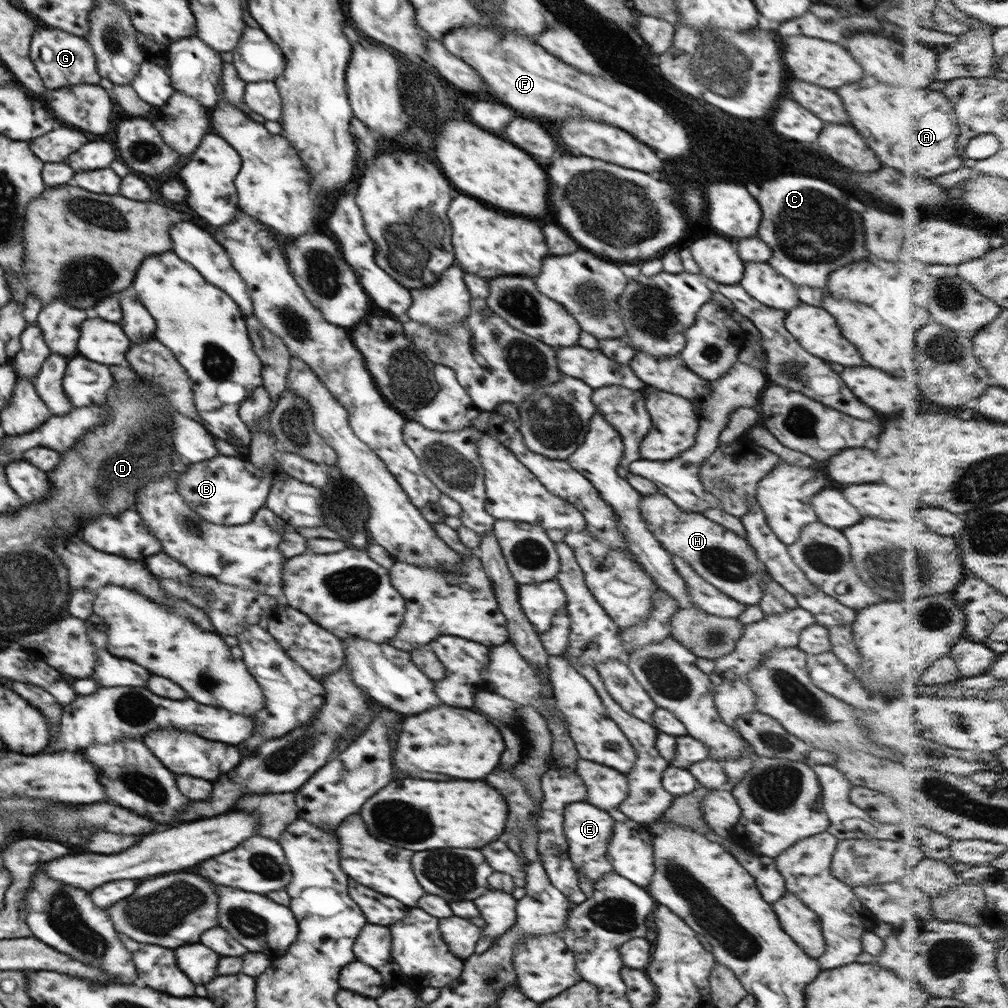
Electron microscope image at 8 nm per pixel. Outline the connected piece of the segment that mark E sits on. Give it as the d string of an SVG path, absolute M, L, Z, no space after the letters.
M573 802L567 804L564 810L563 833L569 846L570 860L576 866L576 872L586 875L593 884L602 878L603 874L614 873L613 867L607 859L607 848L613 833L615 821L608 812L596 808L590 802Z

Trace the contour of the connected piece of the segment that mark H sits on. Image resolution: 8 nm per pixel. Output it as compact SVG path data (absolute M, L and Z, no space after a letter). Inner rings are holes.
M662 493L645 494L641 496L639 509L644 520L648 523L648 530L656 537L656 540L672 556L683 558L706 582L715 586L720 592L745 605L758 605L763 595L761 578L768 573L765 564L756 556L751 544L740 538L735 532L724 528L721 524L712 522L703 513L688 512L682 510L673 500Z

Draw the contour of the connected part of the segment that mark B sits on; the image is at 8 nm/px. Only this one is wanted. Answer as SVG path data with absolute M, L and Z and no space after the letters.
M216 455L210 460L195 462L194 464L189 463L189 469L177 480L177 487L179 488L179 493L183 496L183 499L200 515L205 518L208 522L217 525L226 525L228 527L238 527L247 522L250 522L254 516L257 514L257 510L265 506L267 501L267 496L269 495L273 481L278 477L284 477L281 466L277 466L275 469L272 467L259 467L256 466L252 461L248 460L247 457L237 457L237 456L226 456L226 455Z

